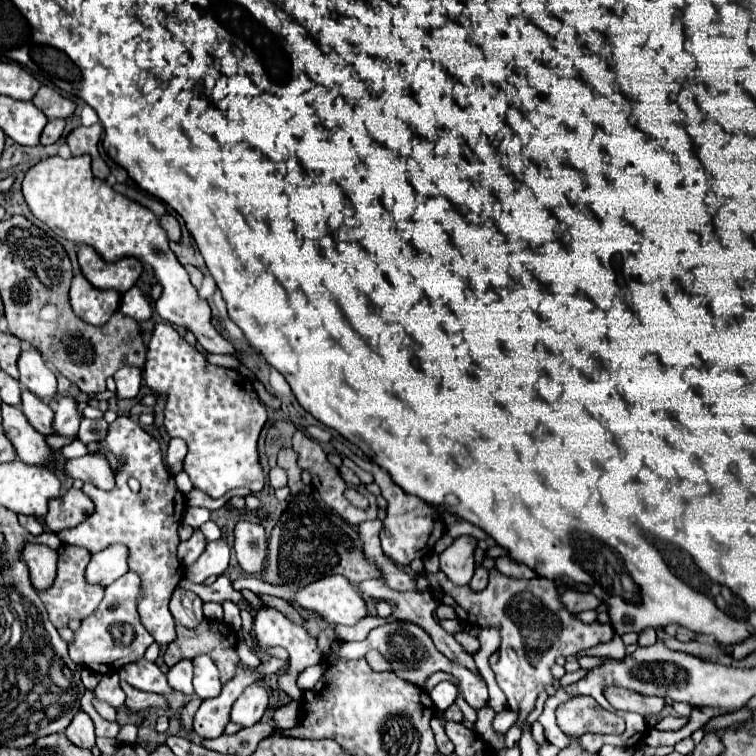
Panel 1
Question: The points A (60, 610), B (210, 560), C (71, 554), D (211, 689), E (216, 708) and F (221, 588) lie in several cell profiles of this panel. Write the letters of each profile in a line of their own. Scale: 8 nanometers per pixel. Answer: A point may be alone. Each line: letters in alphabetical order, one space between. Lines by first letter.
A C
B
D
E
F

